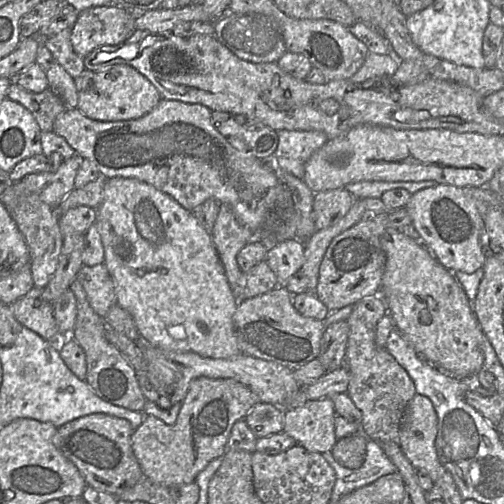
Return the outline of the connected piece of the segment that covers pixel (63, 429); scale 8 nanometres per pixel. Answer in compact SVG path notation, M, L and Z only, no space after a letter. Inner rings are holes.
M93 413L58 427L53 443L77 467L87 486L115 495L144 478L131 446L133 431L126 419Z

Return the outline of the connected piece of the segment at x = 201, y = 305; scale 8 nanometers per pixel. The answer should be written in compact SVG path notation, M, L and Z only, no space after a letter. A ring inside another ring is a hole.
M114 177L106 180L96 225L105 251L103 264L114 282L116 303L133 317L140 338L166 351L194 352L213 359L241 353L233 325L239 299L230 287L211 235L191 211L150 184Z

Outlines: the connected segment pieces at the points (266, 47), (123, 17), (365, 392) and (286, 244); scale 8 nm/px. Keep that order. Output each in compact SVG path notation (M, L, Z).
M226 12L214 22L214 36L234 55L252 63L277 62L286 52L280 25L272 18L255 13Z
M113 4L79 12L71 29L74 52L85 57L97 47L123 43L136 30L135 18L136 13Z
M381 296L364 298L353 305L353 310L347 319L349 335L345 366L350 376L347 395L362 413L360 432L368 440L399 444L400 426L416 390L406 370L386 348L378 347L375 343L377 323L387 313L387 304Z
M288 239L269 246L265 261L275 273L280 285L301 270L304 263L305 244Z

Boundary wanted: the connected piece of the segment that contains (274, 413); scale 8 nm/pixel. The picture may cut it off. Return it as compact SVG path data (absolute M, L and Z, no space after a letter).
M257 403L244 417L249 429L257 439L280 433L284 428L285 411L273 404Z

